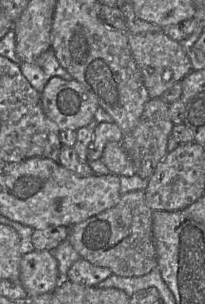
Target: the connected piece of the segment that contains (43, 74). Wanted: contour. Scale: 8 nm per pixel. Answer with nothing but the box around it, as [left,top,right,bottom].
[20,49,74,93]

